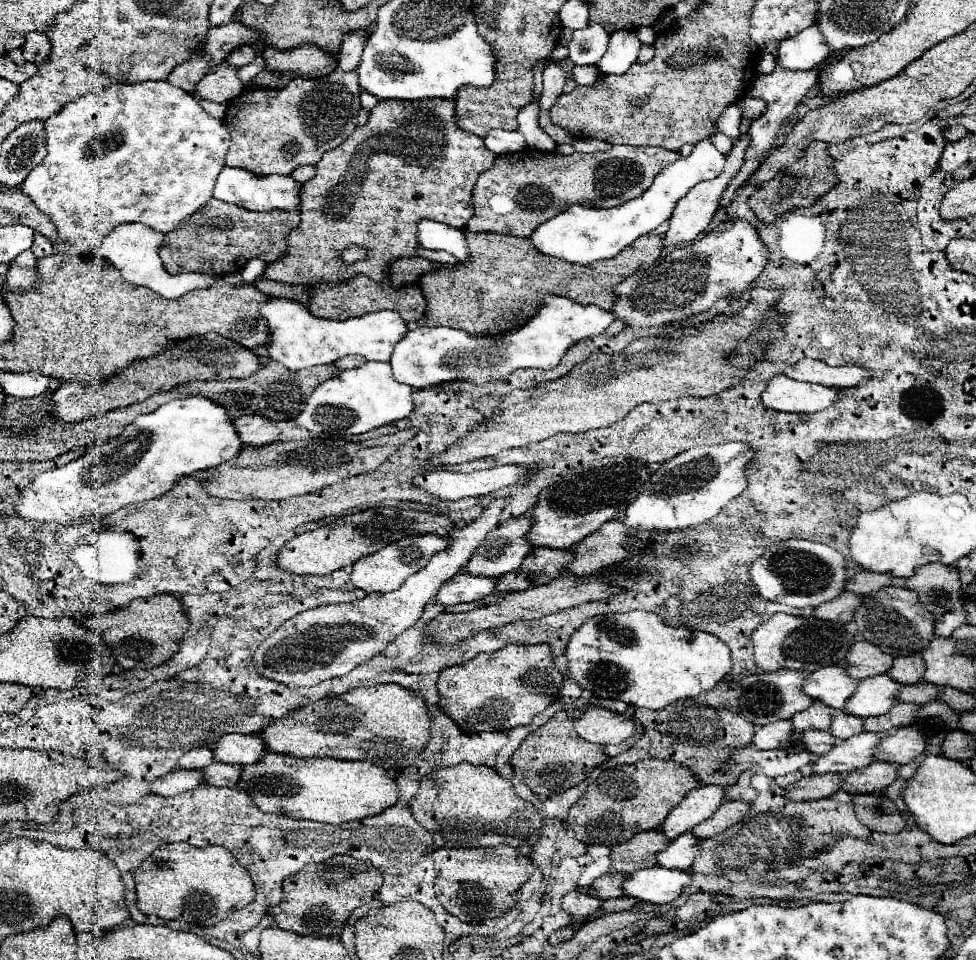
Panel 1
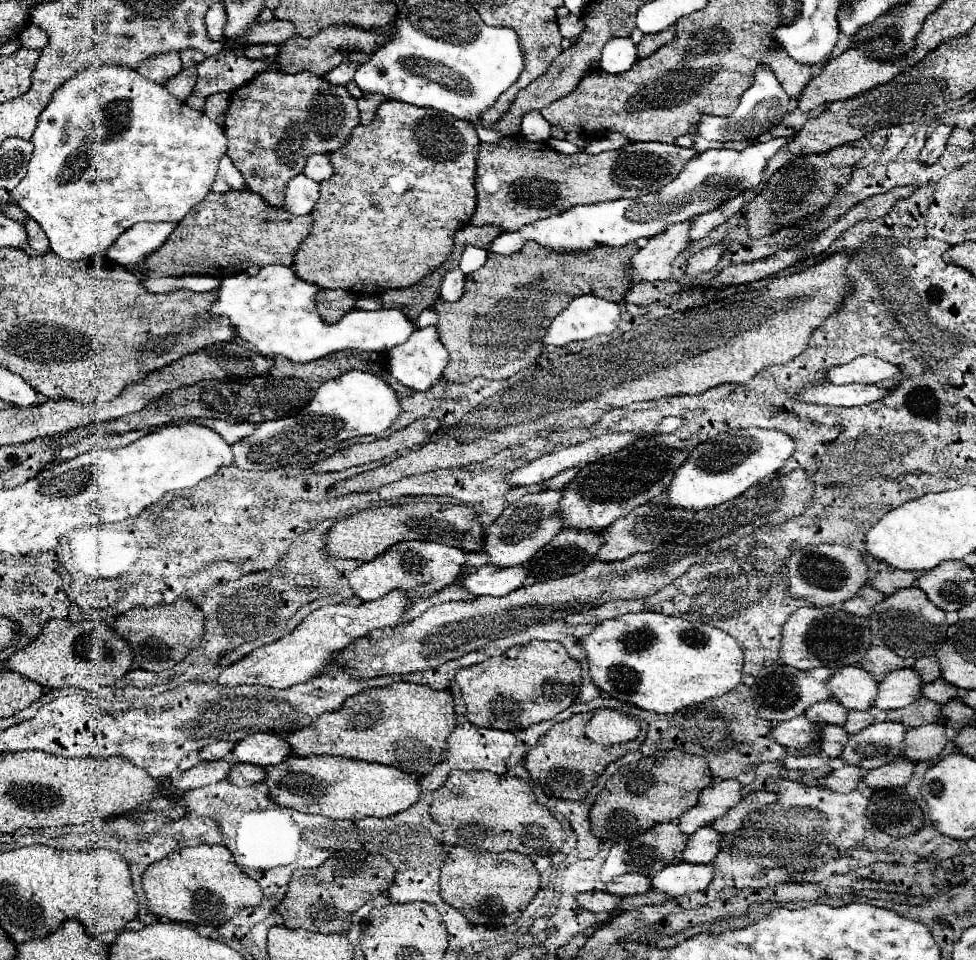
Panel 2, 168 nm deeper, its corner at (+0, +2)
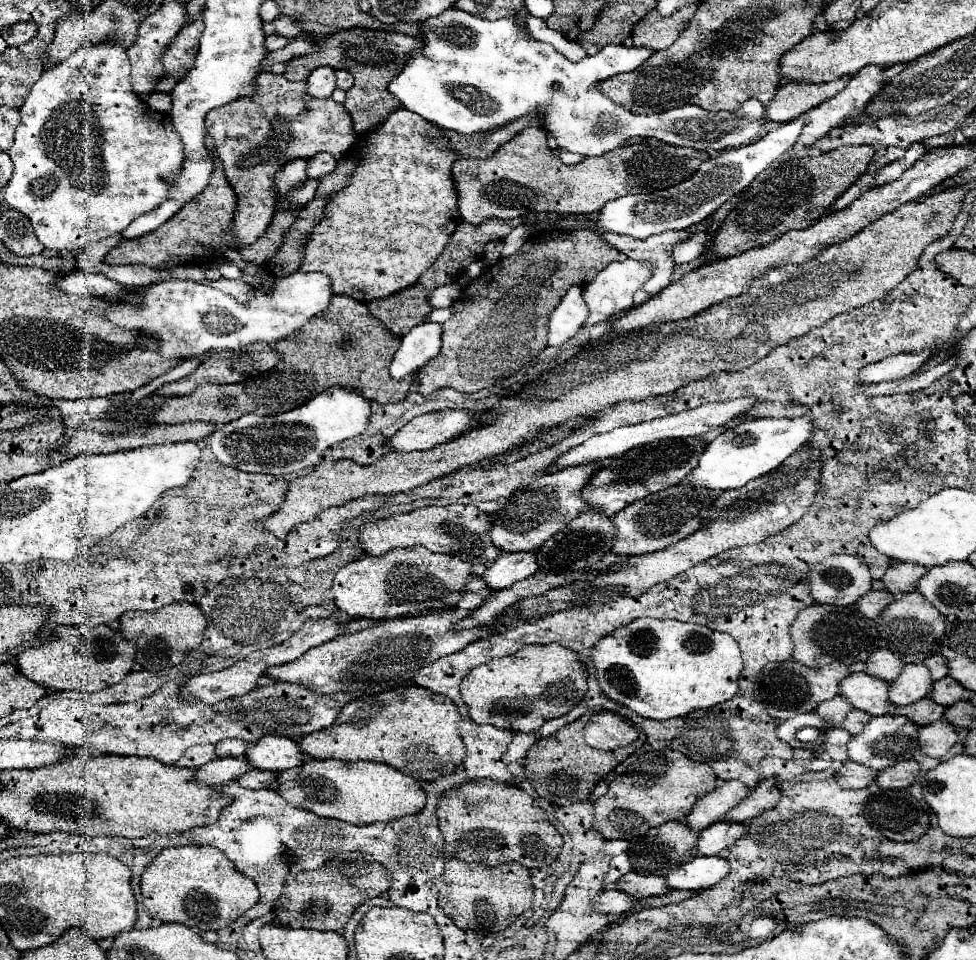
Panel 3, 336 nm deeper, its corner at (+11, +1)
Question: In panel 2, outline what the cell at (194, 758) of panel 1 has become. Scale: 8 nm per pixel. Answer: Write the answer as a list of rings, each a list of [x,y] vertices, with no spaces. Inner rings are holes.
[[[213,742],[199,750],[199,758],[201,760],[223,760],[223,758],[229,758],[231,748],[233,748],[231,742]]]

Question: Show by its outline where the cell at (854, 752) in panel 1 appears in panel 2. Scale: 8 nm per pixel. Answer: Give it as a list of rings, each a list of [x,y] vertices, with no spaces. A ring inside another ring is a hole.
[[[875,722],[869,728],[851,734],[841,752],[841,760],[865,770],[879,768],[901,756],[905,726],[901,722]]]

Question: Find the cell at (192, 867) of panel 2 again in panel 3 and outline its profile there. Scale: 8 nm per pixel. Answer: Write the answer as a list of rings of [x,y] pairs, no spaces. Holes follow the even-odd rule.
[[[168,847],[164,849],[144,871],[142,875],[142,897],[150,915],[162,923],[182,923],[200,933],[220,931],[232,921],[242,917],[250,907],[260,901],[256,883],[250,877],[244,877],[234,863],[214,847]]]

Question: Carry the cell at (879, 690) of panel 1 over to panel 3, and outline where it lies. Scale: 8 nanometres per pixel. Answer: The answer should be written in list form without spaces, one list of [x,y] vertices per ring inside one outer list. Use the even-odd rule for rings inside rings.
[[[906,665],[900,673],[898,681],[892,683],[888,697],[894,705],[910,705],[930,695],[934,681],[930,677],[930,669],[926,665]]]

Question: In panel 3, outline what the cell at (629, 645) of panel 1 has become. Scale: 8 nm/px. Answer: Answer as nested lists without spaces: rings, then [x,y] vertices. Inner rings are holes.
[[[642,617],[634,623],[616,629],[612,635],[598,641],[592,651],[592,661],[596,669],[596,679],[602,691],[616,703],[626,705],[648,719],[674,719],[684,717],[696,709],[708,709],[718,703],[732,699],[738,693],[738,677],[742,673],[742,657],[738,643],[728,633],[710,631],[708,627],[696,623],[678,623]]]

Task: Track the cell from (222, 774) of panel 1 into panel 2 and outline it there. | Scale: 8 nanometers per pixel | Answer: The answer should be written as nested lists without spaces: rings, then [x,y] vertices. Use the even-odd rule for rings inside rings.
[[[233,764],[227,774],[227,782],[235,786],[251,786],[265,778],[263,768],[253,768],[253,764]]]

